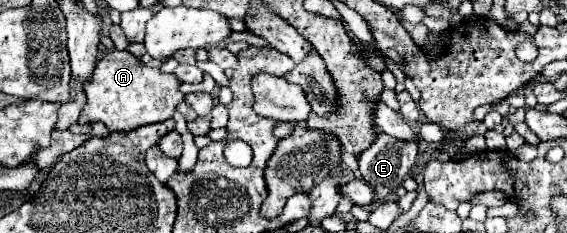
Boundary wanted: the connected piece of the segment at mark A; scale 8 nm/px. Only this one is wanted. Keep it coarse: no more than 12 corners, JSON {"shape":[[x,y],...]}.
{"shape":[[128,51],[84,85],[80,125],[132,131],[174,115],[180,81]]}

